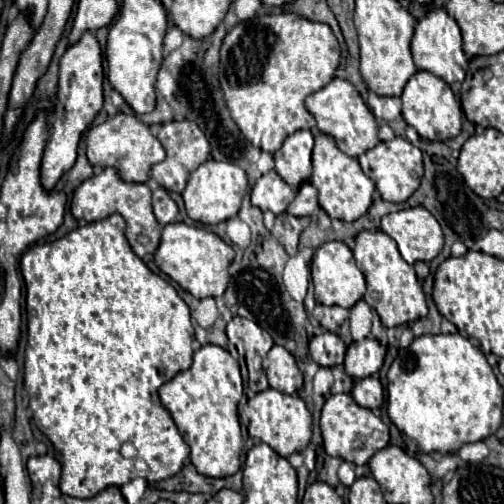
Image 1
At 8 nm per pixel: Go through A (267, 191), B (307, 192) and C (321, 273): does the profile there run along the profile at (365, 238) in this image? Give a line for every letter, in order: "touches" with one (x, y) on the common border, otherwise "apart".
A: apart
B: apart
C: touches (361, 272)

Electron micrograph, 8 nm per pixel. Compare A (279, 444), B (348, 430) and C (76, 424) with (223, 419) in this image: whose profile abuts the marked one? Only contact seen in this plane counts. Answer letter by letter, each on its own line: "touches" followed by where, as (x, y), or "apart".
A: touches (238, 412)
B: apart
C: touches (169, 412)

